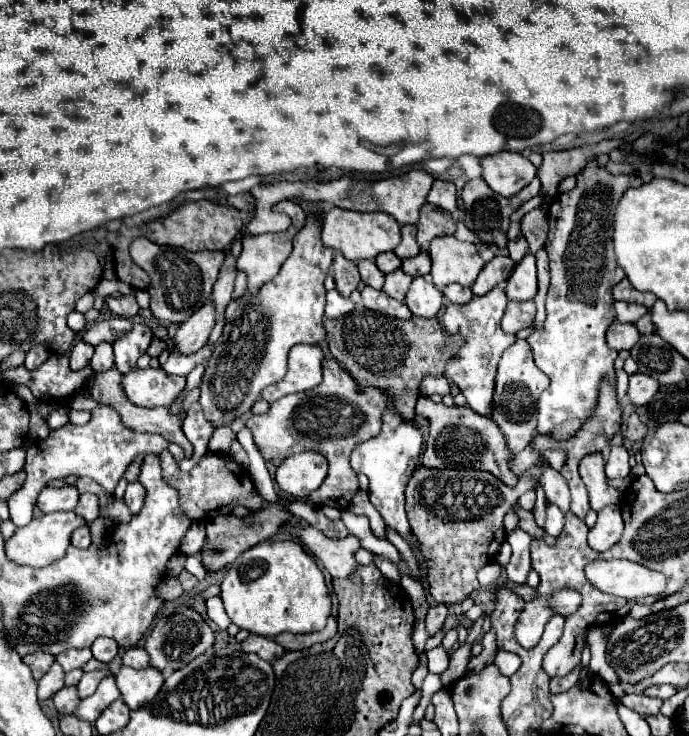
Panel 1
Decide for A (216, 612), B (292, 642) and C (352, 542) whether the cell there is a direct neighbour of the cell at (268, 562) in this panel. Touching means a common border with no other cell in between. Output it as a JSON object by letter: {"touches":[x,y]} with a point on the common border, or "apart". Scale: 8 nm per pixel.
{"A":{"touches":[225,608]},"B":{"touches":[304,633]},"C":{"touches":[306,550]}}

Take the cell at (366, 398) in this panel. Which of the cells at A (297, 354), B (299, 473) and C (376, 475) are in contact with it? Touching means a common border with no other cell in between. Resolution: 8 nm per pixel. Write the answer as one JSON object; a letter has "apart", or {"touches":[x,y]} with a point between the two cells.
{"A":{"touches":[306,389]},"B":{"touches":[315,451]},"C":{"touches":[367,439]}}

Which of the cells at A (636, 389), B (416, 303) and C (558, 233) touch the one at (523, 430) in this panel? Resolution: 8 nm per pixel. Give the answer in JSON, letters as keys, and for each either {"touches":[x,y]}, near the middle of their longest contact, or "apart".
{"A":"apart","B":"apart","C":{"touches":[546,378]}}

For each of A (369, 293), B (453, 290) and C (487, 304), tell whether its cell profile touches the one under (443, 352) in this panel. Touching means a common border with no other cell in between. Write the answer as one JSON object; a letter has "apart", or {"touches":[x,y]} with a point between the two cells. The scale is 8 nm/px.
{"A":{"touches":[386,314]},"B":"apart","C":{"touches":[456,349]}}

